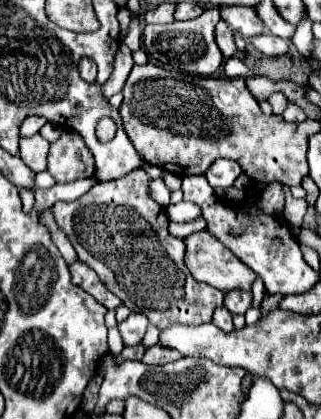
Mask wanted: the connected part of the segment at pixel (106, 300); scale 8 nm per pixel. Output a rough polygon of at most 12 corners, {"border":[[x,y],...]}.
{"border":[[80,260],[70,264],[72,282],[106,308],[122,302]]}

